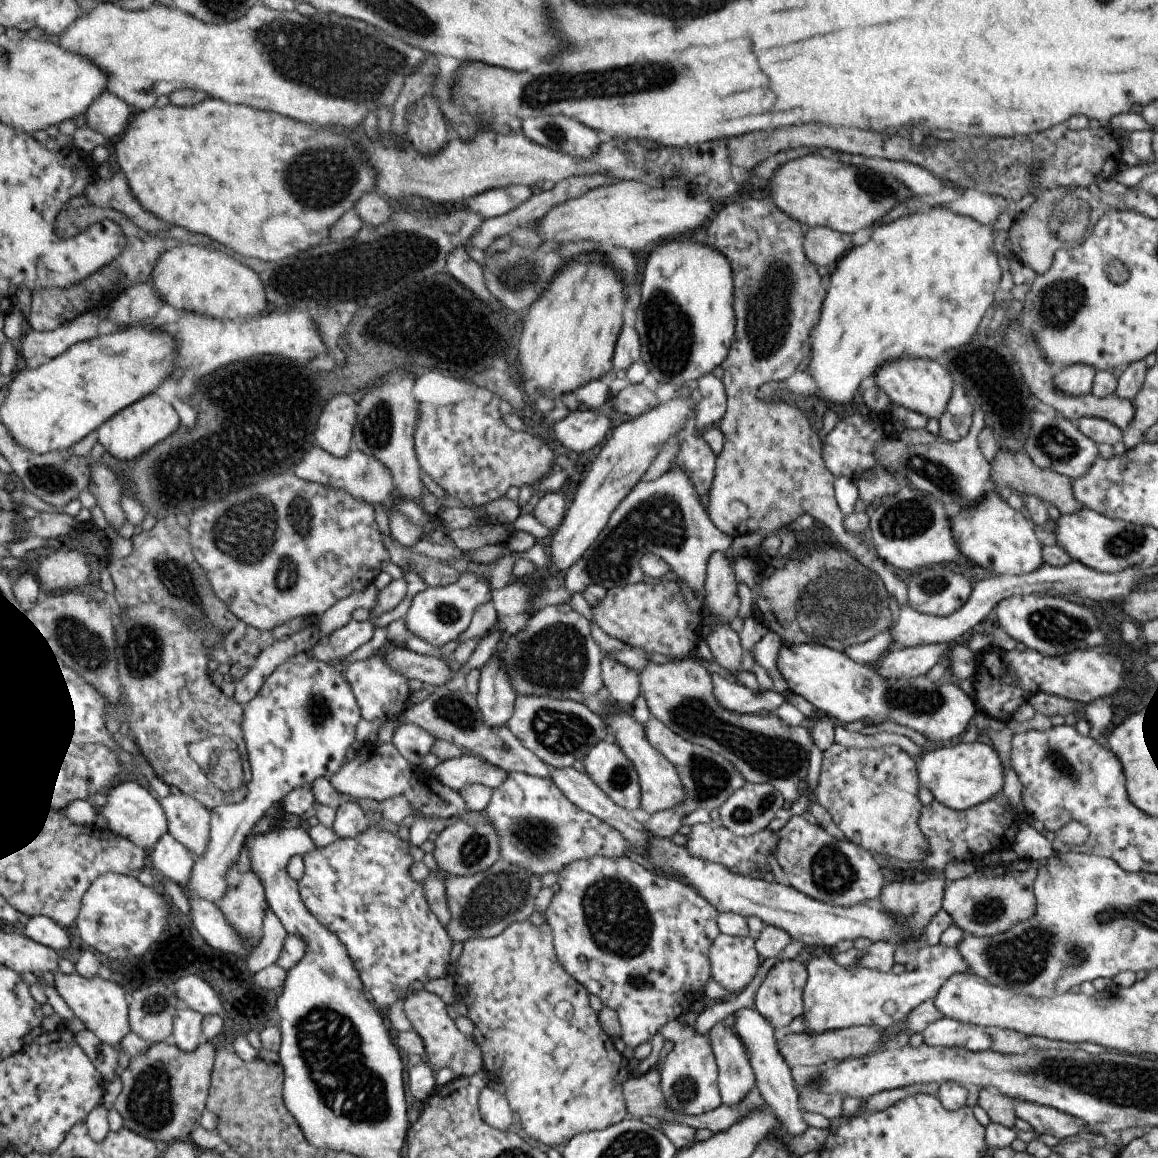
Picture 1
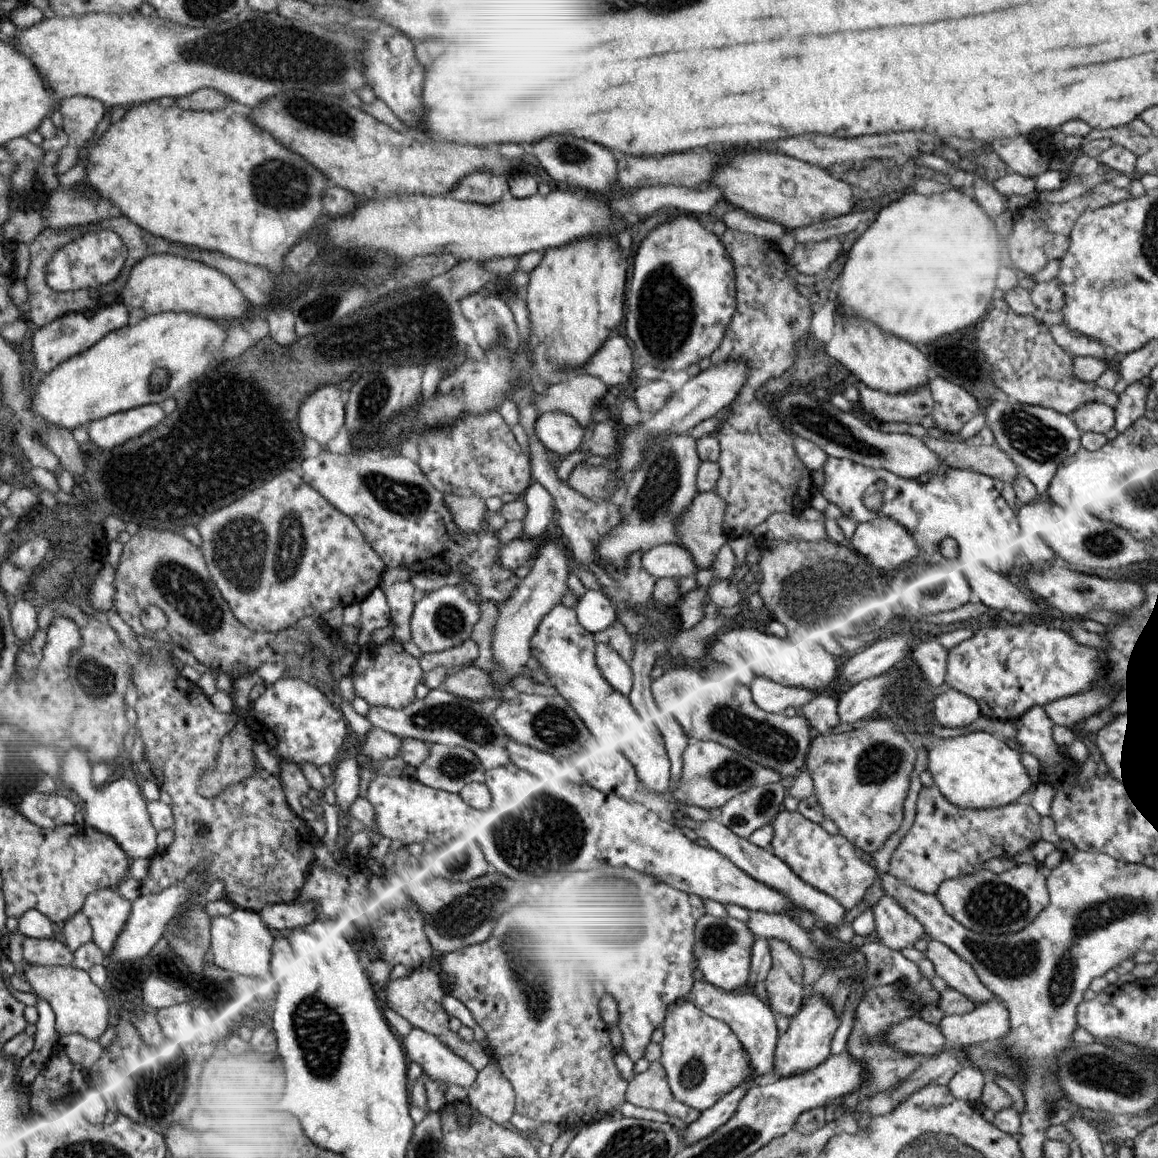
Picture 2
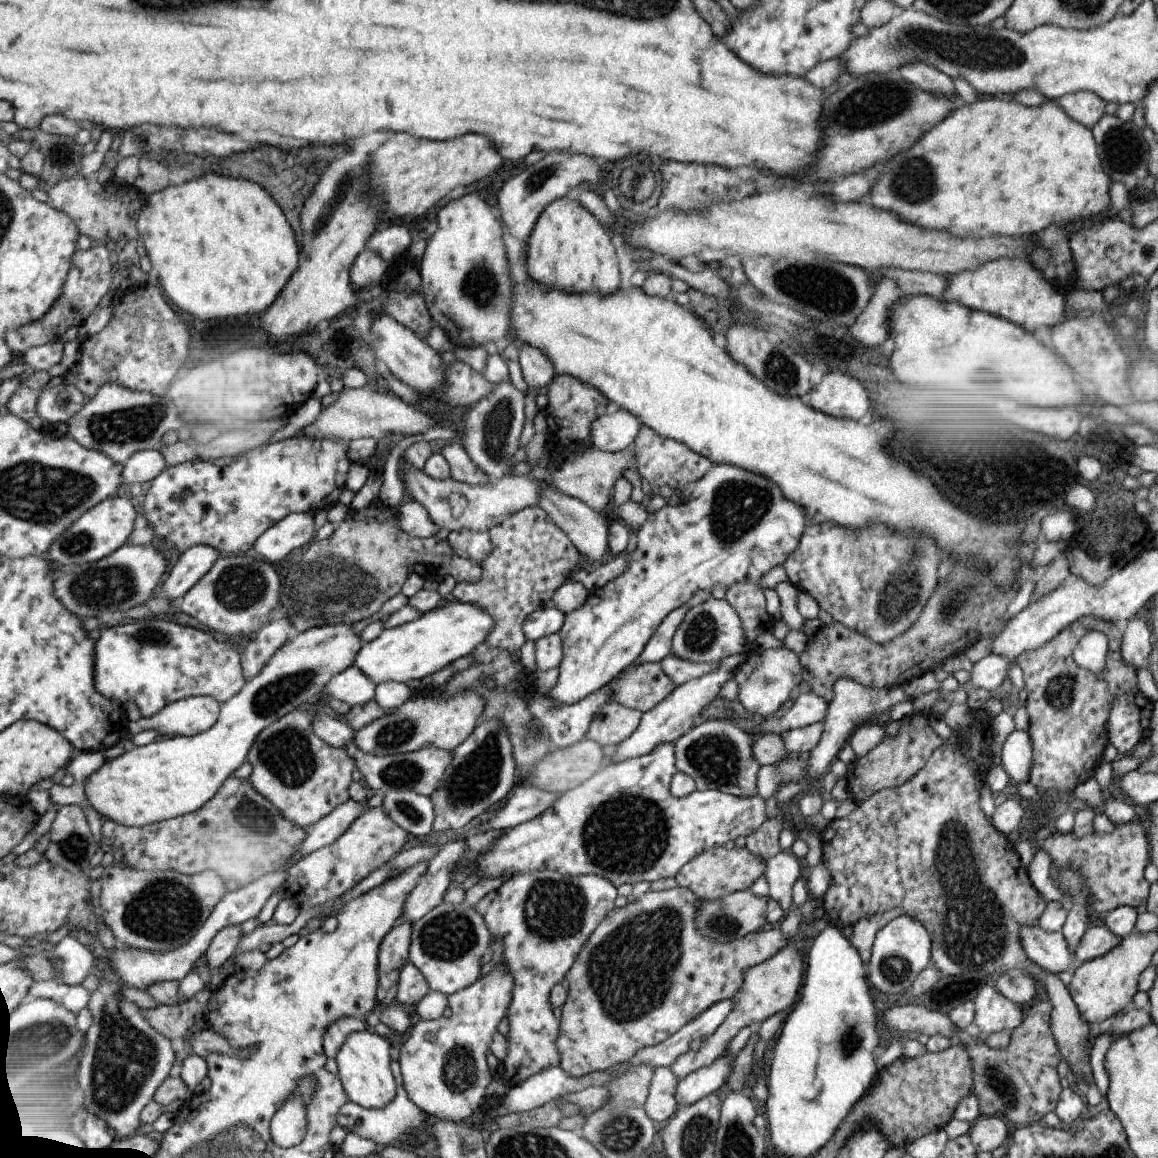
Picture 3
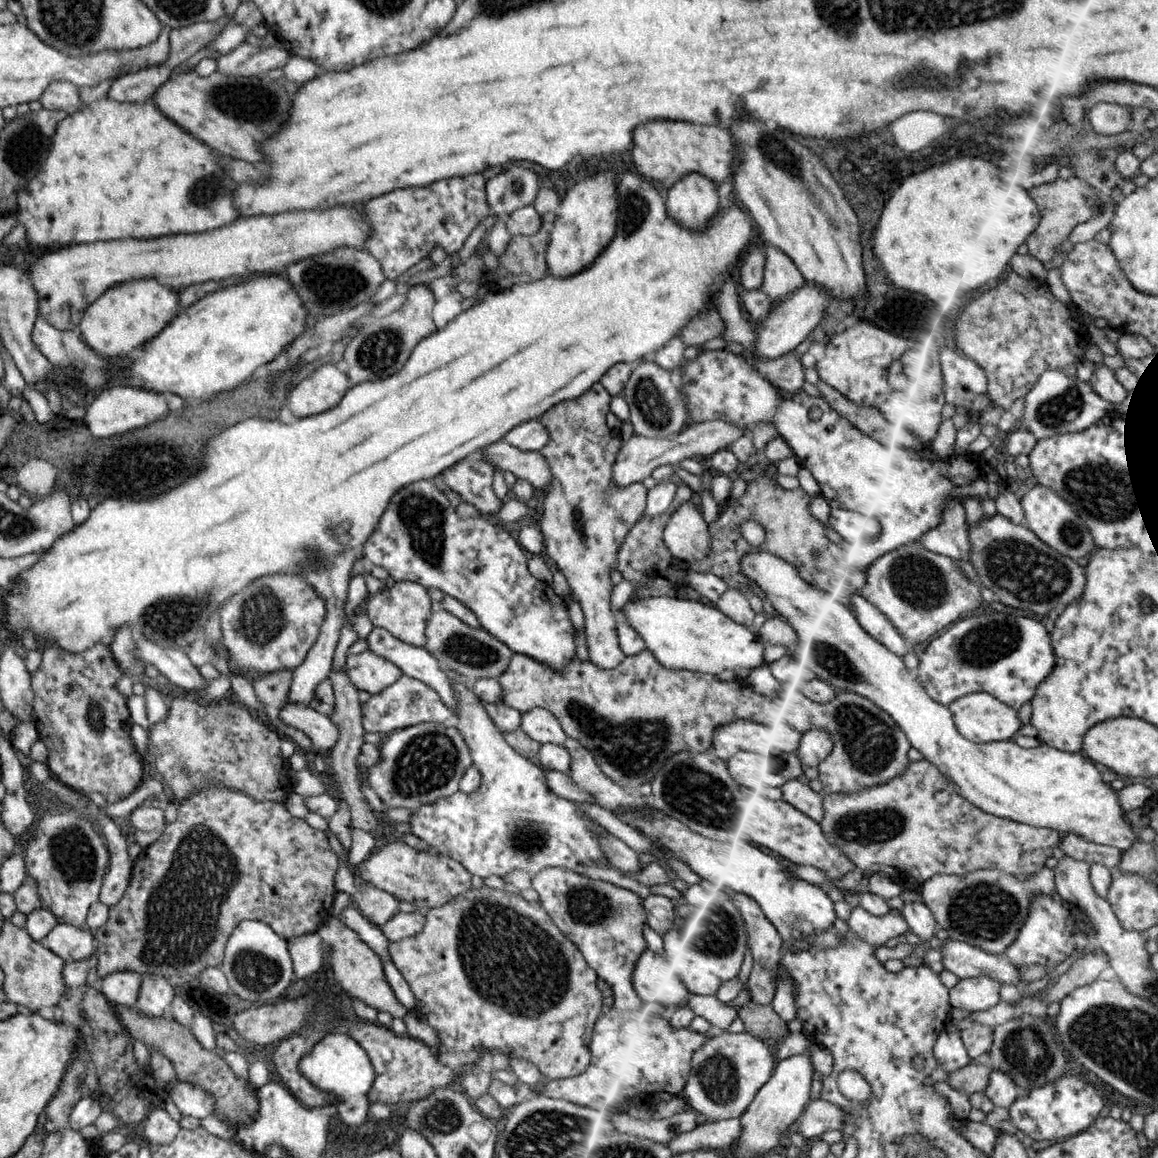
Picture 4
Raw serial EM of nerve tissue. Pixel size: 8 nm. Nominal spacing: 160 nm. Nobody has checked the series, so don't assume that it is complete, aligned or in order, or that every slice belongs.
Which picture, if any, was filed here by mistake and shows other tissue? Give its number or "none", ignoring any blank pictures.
none

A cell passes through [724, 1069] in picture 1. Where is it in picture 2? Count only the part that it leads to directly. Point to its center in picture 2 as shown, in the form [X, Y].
[719, 1115]

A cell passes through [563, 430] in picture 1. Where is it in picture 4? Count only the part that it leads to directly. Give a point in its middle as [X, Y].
[532, 436]

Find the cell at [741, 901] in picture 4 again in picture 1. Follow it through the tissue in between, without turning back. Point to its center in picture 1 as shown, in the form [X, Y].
[779, 1001]

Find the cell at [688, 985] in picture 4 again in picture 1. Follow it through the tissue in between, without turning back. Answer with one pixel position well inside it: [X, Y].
[733, 960]

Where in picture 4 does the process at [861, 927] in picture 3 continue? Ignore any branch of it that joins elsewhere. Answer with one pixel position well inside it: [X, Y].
[306, 951]

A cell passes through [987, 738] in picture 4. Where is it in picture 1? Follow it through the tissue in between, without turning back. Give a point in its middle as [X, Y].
[832, 683]

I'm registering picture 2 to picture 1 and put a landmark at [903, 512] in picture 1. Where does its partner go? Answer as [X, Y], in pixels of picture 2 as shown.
[899, 514]

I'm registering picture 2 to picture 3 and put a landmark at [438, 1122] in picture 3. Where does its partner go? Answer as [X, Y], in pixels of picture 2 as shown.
[723, 1120]

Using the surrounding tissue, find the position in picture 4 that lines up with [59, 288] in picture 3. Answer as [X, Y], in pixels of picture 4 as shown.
[1099, 285]

